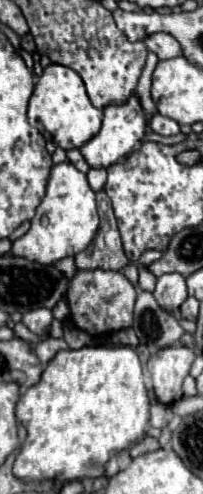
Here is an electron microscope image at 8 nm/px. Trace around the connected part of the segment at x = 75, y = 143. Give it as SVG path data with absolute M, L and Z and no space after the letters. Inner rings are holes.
M56 63L48 65L42 77L38 78L29 99L28 117L42 123L42 127L50 133L52 141L64 151L82 147L100 131L102 123L102 111L90 103L80 75L74 69Z

